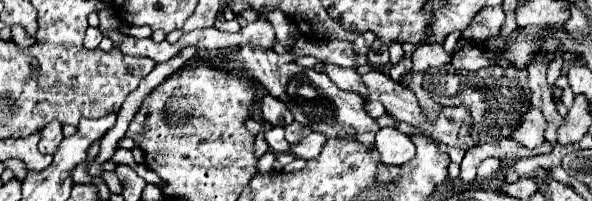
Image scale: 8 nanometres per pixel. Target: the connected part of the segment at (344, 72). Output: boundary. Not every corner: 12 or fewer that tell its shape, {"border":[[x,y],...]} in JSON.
{"border":[[324,64],[324,72],[342,90],[366,96],[360,74],[336,64]]}

